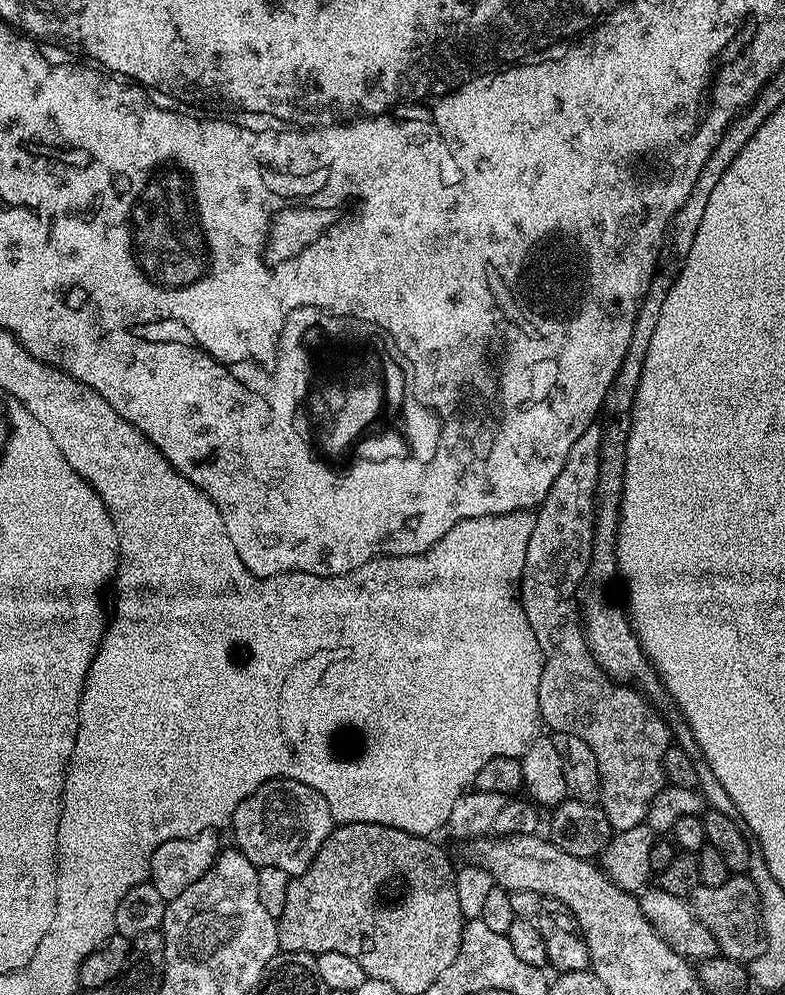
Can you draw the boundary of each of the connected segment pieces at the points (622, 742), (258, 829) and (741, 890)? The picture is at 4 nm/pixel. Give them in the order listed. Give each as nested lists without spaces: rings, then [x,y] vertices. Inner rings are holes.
[[[593,422],[586,430],[582,430],[582,435],[575,440],[573,448],[570,449],[570,454],[566,454],[566,466],[562,466],[558,478],[554,478],[554,486],[550,486],[550,494],[546,494],[546,498],[535,509],[536,521],[534,522],[534,534],[530,534],[530,546],[526,546],[526,562],[522,566],[520,605],[526,614],[526,622],[530,622],[530,626],[534,630],[534,638],[538,638],[538,646],[544,659],[542,678],[538,682],[538,706],[540,707],[541,721],[547,727],[549,724],[552,727],[551,731],[553,733],[565,732],[566,734],[574,734],[574,738],[582,738],[582,742],[586,742],[586,746],[590,746],[591,752],[594,753],[594,758],[598,758],[598,774],[600,775],[600,799],[598,803],[603,808],[606,818],[609,819],[609,824],[612,829],[616,832],[625,832],[647,821],[648,807],[654,798],[654,794],[658,794],[666,787],[664,759],[674,739],[672,739],[672,732],[668,729],[667,722],[656,713],[655,706],[642,693],[635,692],[632,689],[635,687],[629,686],[627,683],[613,680],[611,676],[606,675],[600,669],[584,637],[584,622],[580,611],[580,598],[578,593],[580,584],[584,581],[586,570],[590,566],[590,558],[592,557],[592,542],[594,540],[594,526],[596,525],[596,487],[598,486],[598,470],[600,469],[600,451],[602,450],[603,433],[603,427],[596,422]]]
[[[277,778],[267,780],[240,803],[232,816],[230,831],[236,835],[235,847],[257,869],[278,866],[278,870],[286,870],[291,878],[301,876],[310,862],[314,862],[333,827],[330,806],[318,790],[294,778]]]
[[[732,874],[722,886],[701,886],[696,889],[691,897],[690,903],[696,910],[696,916],[710,930],[710,934],[716,940],[717,949],[727,959],[739,960],[741,962],[751,962],[764,952],[764,923],[760,913],[760,895],[755,883],[749,880],[747,875]]]

